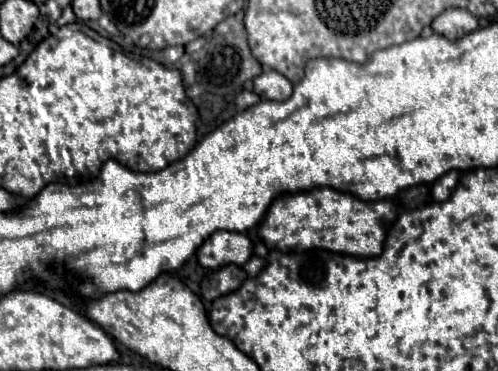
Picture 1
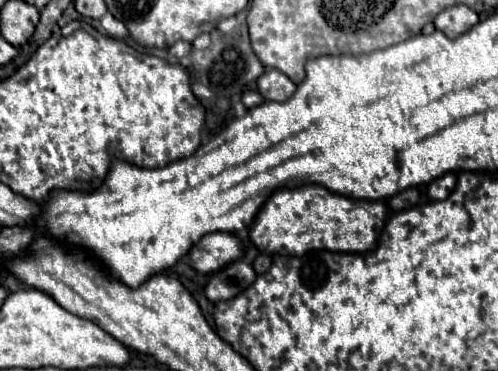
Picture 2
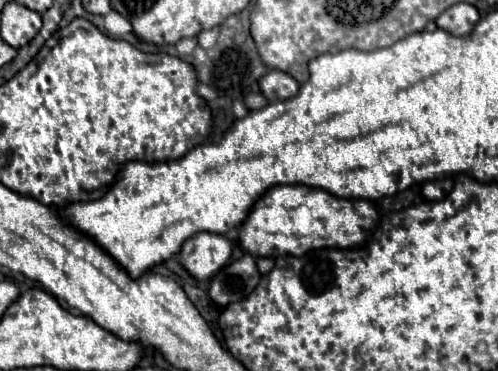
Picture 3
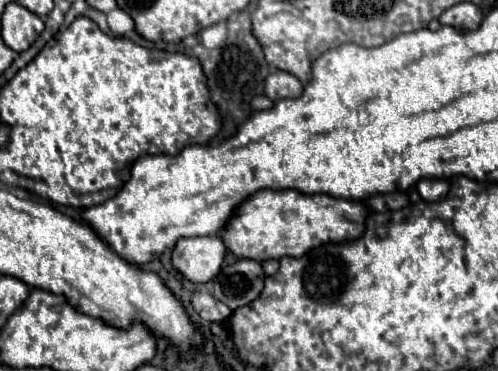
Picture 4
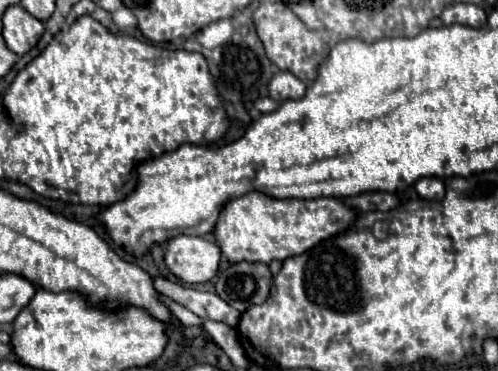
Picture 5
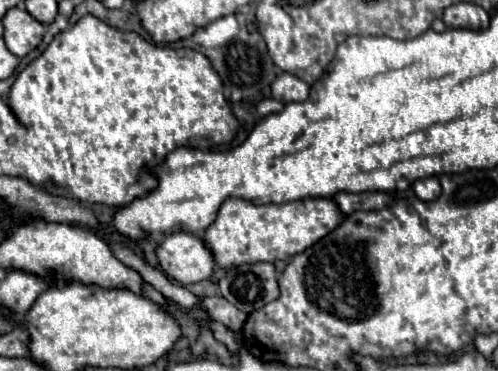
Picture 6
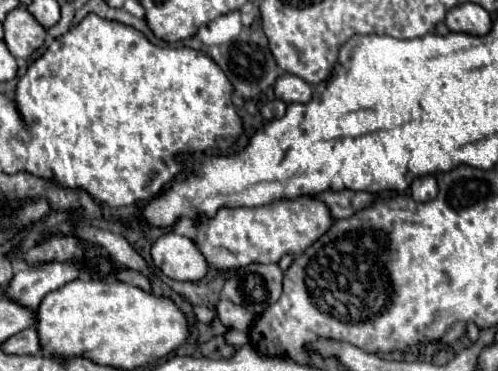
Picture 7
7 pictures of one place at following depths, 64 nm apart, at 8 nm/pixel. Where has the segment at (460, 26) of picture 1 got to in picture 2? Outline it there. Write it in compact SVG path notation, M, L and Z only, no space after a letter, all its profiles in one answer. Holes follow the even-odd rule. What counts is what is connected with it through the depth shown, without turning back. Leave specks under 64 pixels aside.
M452 6L446 8L444 12L440 12L434 18L434 26L436 30L444 32L448 38L456 38L462 36L464 32L468 32L468 28L478 24L478 14L472 12L468 6Z

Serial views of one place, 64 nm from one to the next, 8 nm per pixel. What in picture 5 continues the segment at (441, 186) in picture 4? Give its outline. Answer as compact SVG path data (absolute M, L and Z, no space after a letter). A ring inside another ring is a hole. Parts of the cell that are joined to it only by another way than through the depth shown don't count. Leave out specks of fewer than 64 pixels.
M424 178L416 182L416 192L420 194L420 198L426 198L426 200L442 200L446 186L440 178Z

